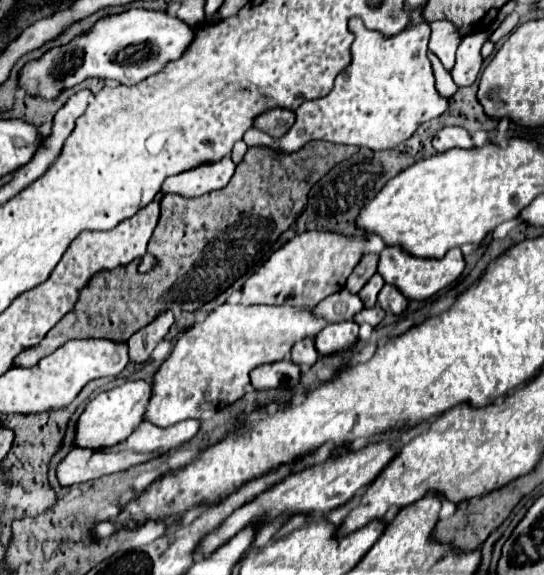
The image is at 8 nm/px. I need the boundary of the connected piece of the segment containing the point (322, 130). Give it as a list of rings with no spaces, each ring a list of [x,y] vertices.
[[[353,18],[349,28],[355,34],[355,42],[351,44],[351,64],[339,72],[333,90],[323,98],[303,102],[295,112],[287,108],[271,108],[263,112],[263,116],[255,116],[253,128],[247,132],[249,146],[269,146],[291,154],[311,140],[329,140],[335,144],[385,150],[407,140],[419,124],[445,112],[445,98],[439,96],[435,82],[431,82],[431,66],[421,62],[421,56],[427,54],[431,32],[427,22],[407,24],[407,28],[395,36],[367,30],[359,18]]]

